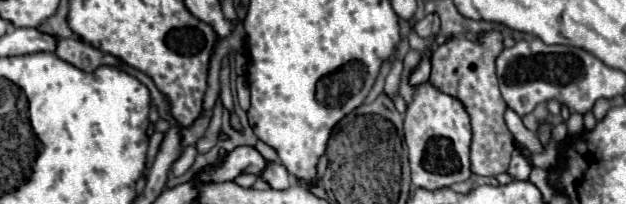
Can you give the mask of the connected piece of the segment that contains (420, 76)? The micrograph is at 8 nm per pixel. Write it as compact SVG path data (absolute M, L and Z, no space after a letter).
M430 50L424 54L420 66L412 72L410 84L422 84L422 82L428 82L428 76L430 76Z

